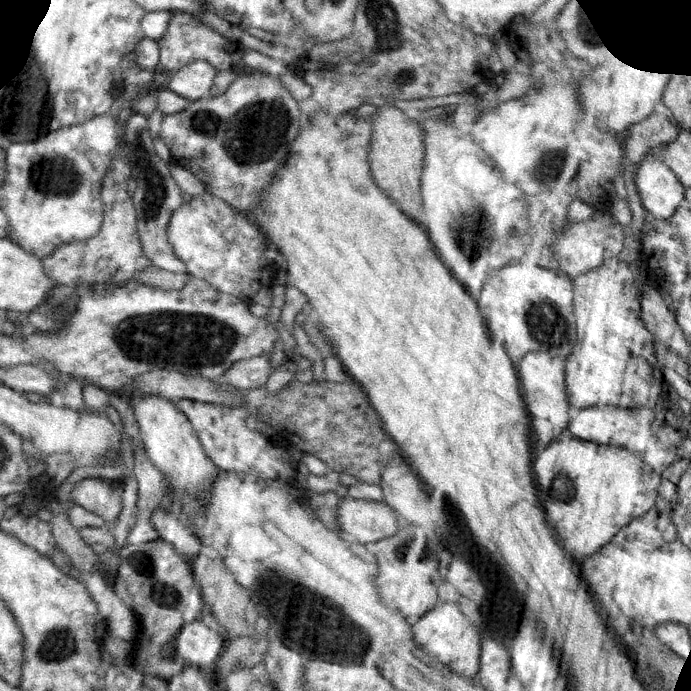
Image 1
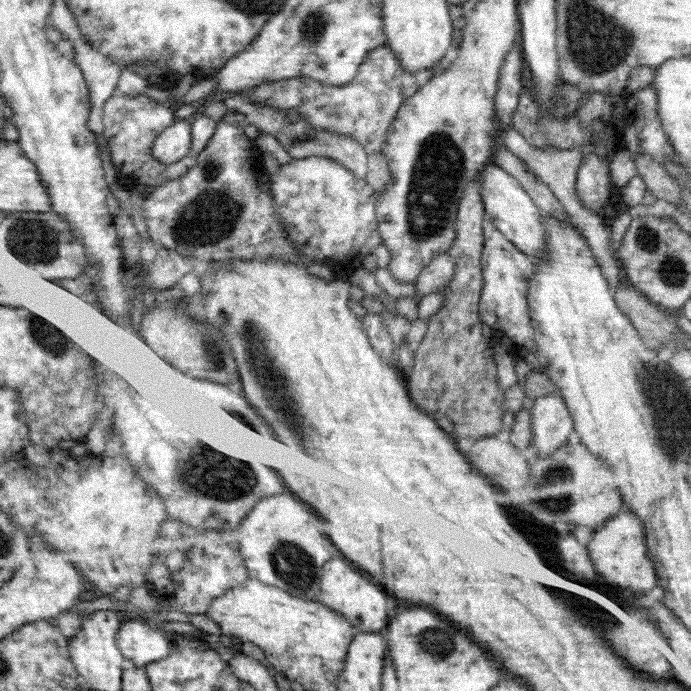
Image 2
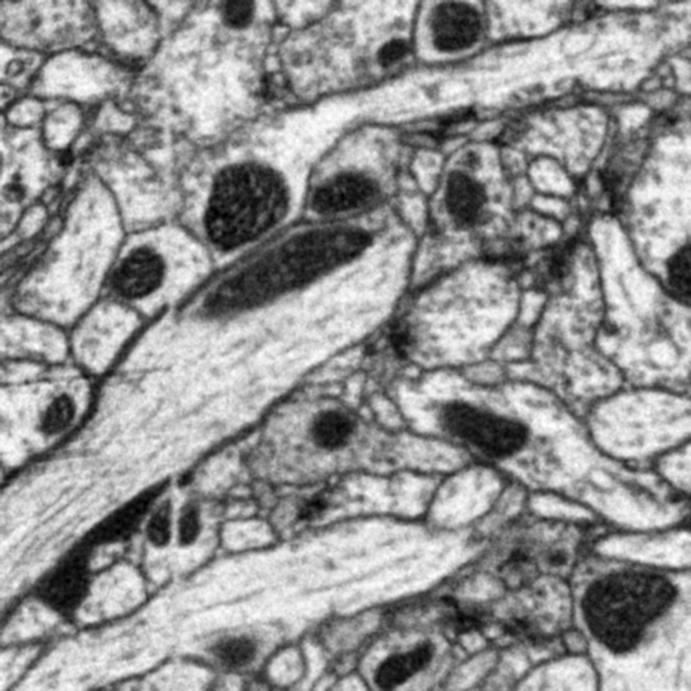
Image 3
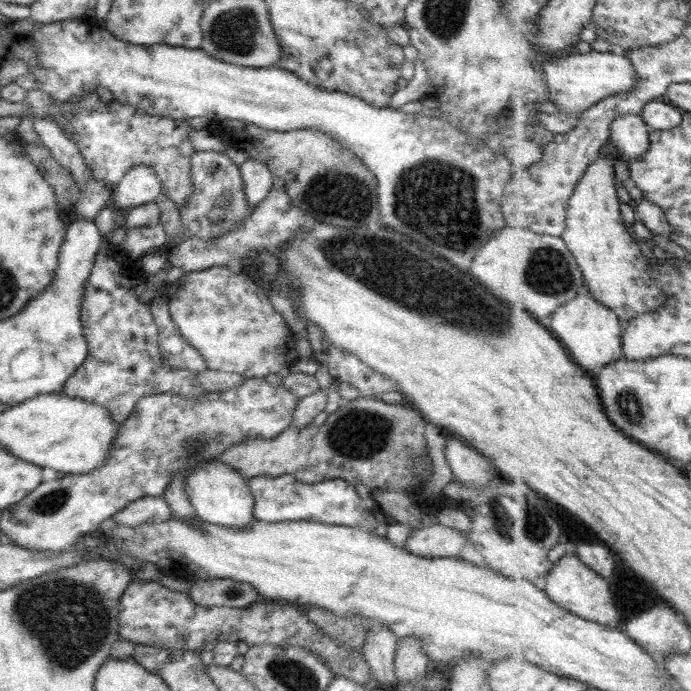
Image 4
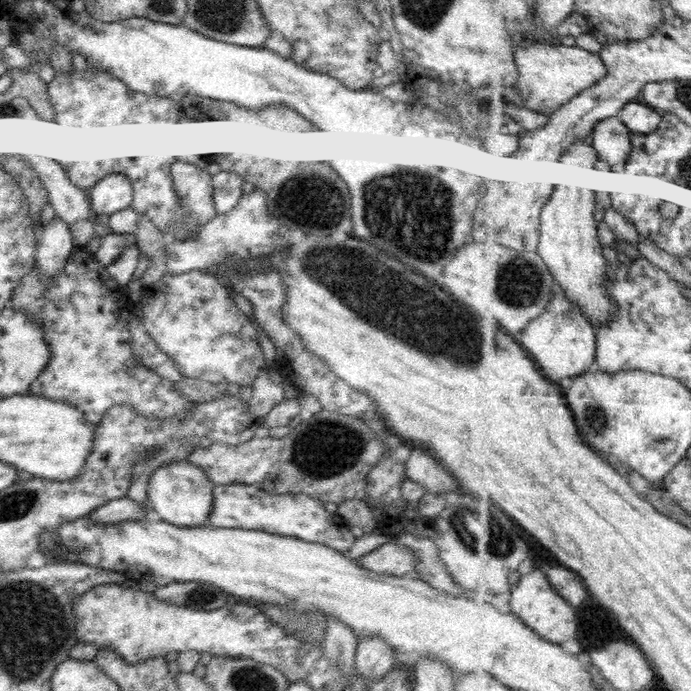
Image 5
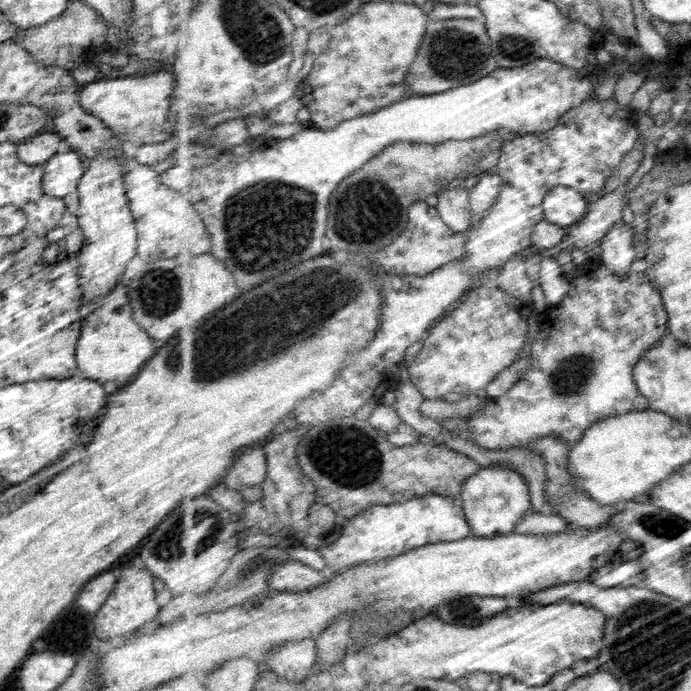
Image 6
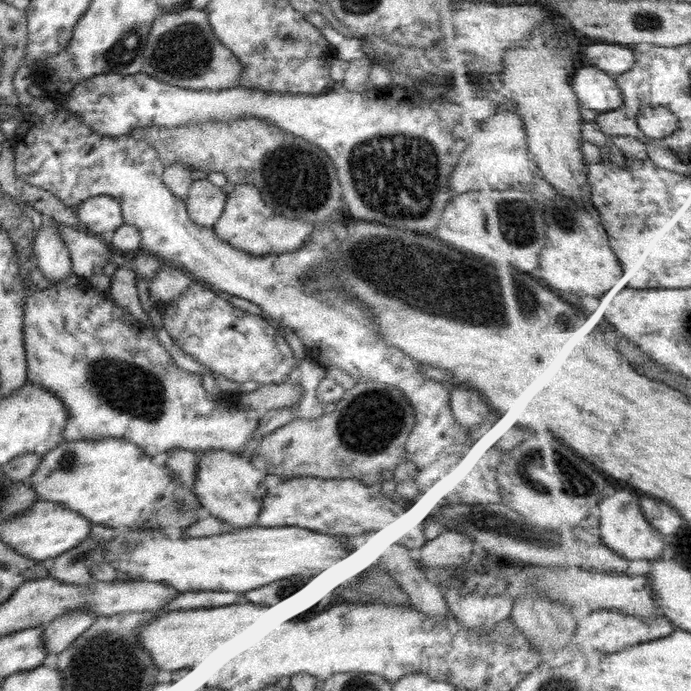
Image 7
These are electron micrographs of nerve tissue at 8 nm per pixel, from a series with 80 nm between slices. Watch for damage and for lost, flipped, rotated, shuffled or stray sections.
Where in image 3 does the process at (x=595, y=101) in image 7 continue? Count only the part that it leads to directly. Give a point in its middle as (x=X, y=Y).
(x=60, y=125)

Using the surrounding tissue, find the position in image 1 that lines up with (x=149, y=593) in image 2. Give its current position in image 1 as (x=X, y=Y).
(x=611, y=191)

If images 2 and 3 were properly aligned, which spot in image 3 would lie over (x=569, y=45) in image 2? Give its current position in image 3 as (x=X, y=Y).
(x=614, y=577)

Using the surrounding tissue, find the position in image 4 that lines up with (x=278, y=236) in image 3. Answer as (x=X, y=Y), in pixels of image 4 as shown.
(x=409, y=241)

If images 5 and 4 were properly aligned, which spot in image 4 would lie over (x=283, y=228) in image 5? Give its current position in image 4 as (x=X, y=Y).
(x=310, y=222)

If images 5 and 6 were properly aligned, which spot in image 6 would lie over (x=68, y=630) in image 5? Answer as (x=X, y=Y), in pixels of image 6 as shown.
(x=602, y=648)

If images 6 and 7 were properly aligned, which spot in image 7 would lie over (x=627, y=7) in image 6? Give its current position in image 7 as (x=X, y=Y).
(x=2, y=43)

